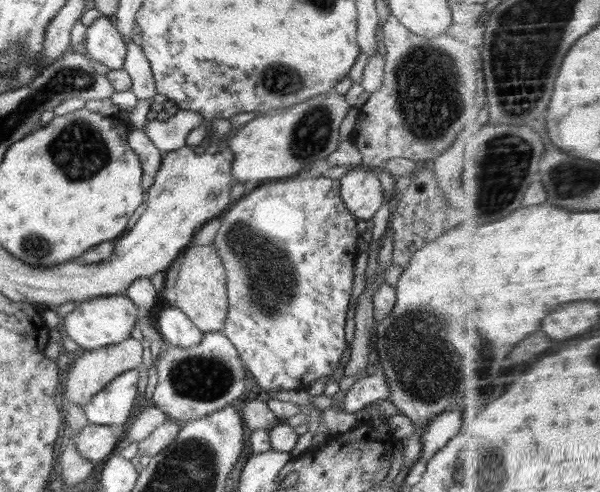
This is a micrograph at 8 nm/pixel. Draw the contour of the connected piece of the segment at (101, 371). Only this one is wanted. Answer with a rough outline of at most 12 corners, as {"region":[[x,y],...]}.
{"region":[[133,336],[85,351],[68,368],[66,398],[83,407],[119,373],[142,367]]}

